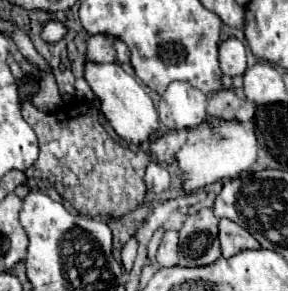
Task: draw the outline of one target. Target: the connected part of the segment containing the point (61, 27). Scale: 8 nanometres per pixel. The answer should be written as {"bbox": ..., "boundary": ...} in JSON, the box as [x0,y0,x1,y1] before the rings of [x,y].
{"bbox":[41,19,69,43],"boundary":[[[51,19],[51,21],[43,23],[43,27],[41,27],[41,39],[47,41],[47,43],[57,43],[57,41],[65,39],[67,31],[69,29],[65,27],[65,23],[61,23],[57,19]]]}

